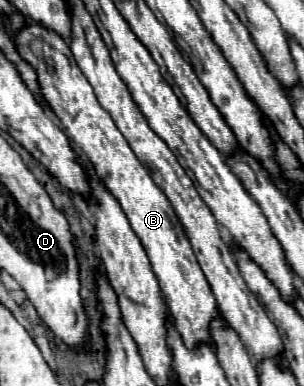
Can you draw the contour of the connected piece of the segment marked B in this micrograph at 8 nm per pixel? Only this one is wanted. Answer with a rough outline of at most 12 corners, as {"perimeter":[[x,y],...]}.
{"perimeter":[[57,32],[17,34],[41,94],[147,252],[187,348],[217,302],[171,202]]}

